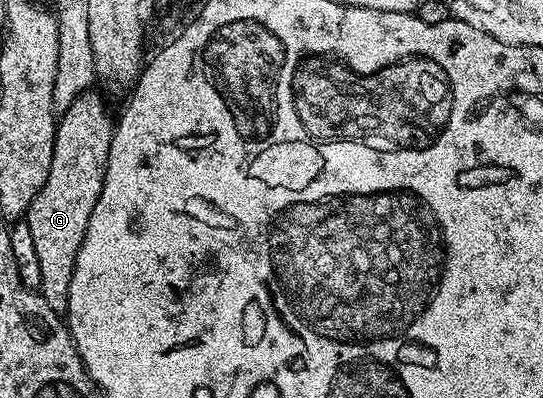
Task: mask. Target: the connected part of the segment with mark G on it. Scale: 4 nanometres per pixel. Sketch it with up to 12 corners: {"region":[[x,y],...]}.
{"region":[[97,90],[57,119],[24,223],[59,314],[116,120]]}

